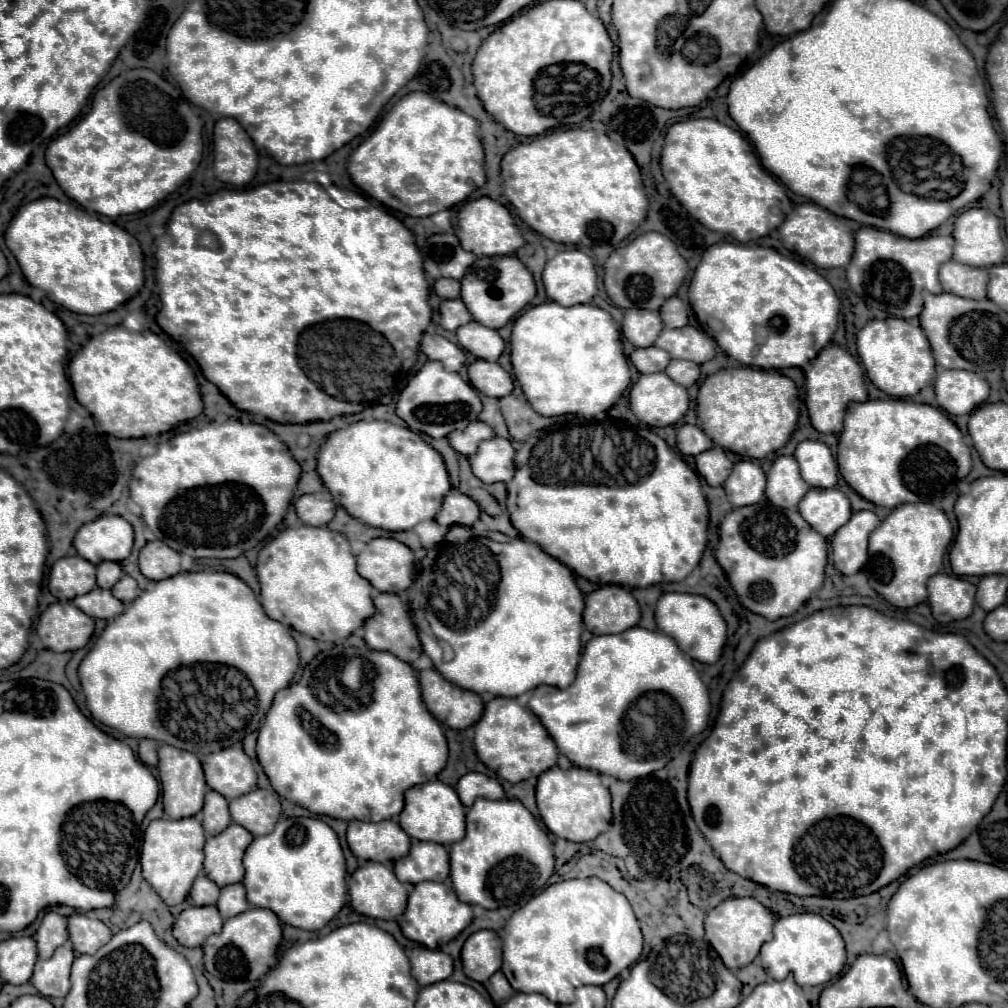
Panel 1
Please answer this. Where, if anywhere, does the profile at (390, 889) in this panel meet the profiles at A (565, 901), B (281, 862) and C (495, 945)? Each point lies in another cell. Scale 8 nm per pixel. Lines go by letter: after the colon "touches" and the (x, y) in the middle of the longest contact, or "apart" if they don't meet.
A: apart
B: touches (347, 889)
C: apart

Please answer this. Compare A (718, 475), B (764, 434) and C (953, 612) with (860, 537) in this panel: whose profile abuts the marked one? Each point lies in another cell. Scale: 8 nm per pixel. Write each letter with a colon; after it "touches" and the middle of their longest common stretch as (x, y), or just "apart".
A: apart
B: apart
C: apart

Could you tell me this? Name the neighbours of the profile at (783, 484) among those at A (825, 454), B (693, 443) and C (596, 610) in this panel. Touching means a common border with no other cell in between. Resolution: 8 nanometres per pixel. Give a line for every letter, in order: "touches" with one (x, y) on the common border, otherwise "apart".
A: touches (800, 472)
B: apart
C: apart

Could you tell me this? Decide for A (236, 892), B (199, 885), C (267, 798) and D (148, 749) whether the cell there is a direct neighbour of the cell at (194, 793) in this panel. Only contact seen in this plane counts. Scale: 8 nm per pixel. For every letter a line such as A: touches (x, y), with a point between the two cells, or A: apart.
A: apart
B: apart
C: apart
D: touches (157, 754)

